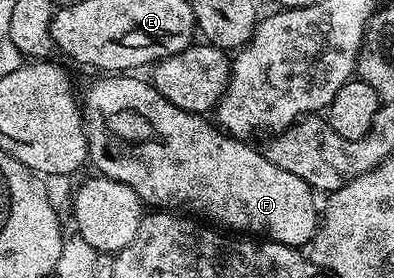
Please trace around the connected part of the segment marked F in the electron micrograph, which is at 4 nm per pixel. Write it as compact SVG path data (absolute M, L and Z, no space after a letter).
M97 75L94 77L97 78L86 87L85 94L83 92L80 94L79 104L81 107L81 121L85 124L85 138L89 144L88 160L91 165L93 161L94 167L97 168L94 170L100 176L110 177L113 181L118 181L127 187L131 187L131 191L135 191L137 198L146 206L156 207L161 211L184 211L189 215L202 213L206 217L202 218L214 226L224 227L226 230L236 231L241 235L256 235L266 241L274 241L284 245L305 247L312 242L319 224L319 201L317 205L316 199L313 198L316 197L314 189L307 183L303 183L303 179L299 179L299 175L291 175L291 171L283 171L283 167L275 167L275 163L267 160L260 148L252 149L249 146L252 144L246 143L242 138L233 137L226 133L224 129L214 124L208 116L183 111L183 107L175 107L175 103L163 99L163 95L148 80L140 81L137 75Z

